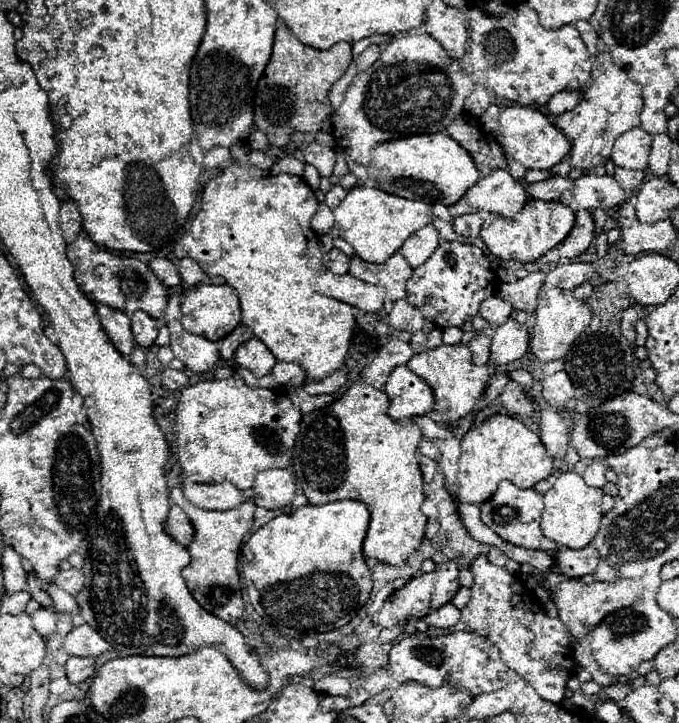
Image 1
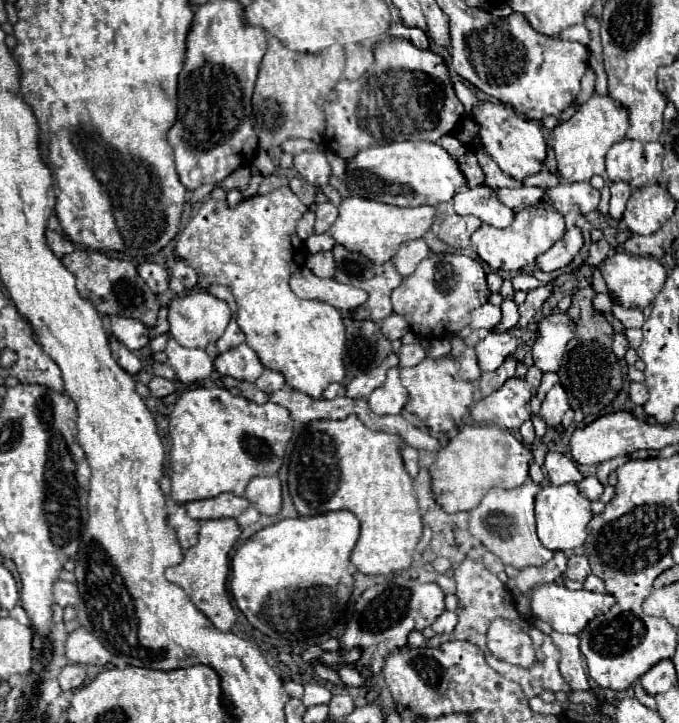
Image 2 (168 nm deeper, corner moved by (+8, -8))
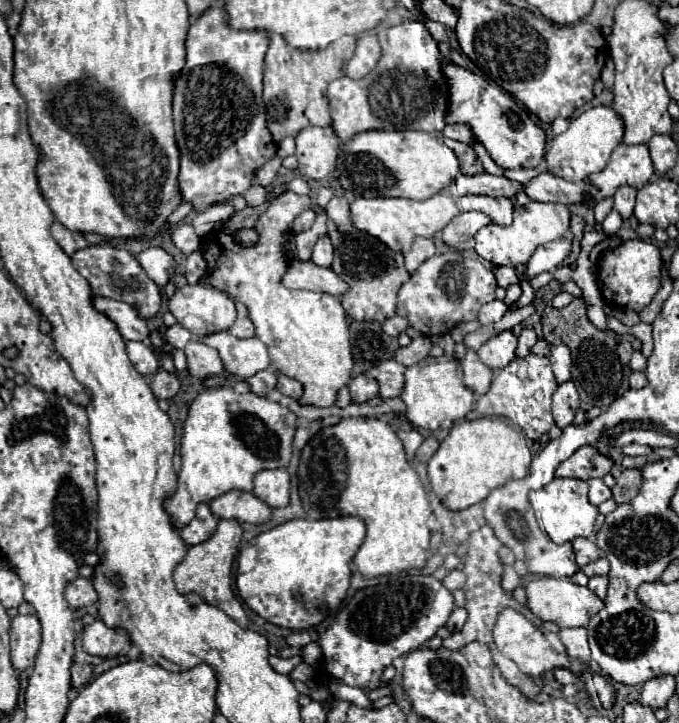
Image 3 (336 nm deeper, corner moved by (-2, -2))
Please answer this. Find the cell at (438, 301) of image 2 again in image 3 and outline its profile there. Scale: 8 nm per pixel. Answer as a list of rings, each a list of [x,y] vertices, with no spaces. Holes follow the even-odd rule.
[[[458,251],[434,255],[400,287],[396,315],[406,317],[410,327],[424,337],[444,335],[458,323],[474,321],[478,309],[494,299],[494,289],[496,277],[482,261],[468,259]]]

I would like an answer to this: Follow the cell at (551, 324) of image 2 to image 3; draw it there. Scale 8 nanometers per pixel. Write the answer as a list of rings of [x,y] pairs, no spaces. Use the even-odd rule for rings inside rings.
[[[552,345],[552,355],[550,355],[550,363],[554,369],[554,377],[558,383],[566,383],[570,381],[570,349],[566,345]]]

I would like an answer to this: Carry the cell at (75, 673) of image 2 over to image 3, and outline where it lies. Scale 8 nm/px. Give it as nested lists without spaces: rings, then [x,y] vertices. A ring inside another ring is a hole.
[[[72,663],[70,667],[70,673],[72,673],[72,687],[80,689],[82,685],[86,685],[92,677],[92,665],[86,665],[86,663]]]

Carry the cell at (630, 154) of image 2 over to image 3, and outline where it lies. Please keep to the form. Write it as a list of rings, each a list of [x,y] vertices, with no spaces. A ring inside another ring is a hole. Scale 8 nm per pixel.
[[[620,143],[612,151],[608,165],[602,171],[592,173],[588,177],[588,183],[592,187],[596,187],[598,195],[596,195],[594,203],[590,203],[590,199],[586,197],[586,205],[590,209],[594,209],[598,201],[612,197],[614,191],[622,185],[642,189],[650,181],[652,175],[654,175],[654,167],[652,167],[648,147],[646,145],[624,145],[624,143]]]

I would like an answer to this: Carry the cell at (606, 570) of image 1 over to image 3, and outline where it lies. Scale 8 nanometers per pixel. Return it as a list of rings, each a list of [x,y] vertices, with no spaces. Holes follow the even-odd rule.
[[[592,577],[592,579],[588,581],[588,589],[590,589],[596,597],[600,597],[600,599],[606,597],[606,587],[608,587],[608,579],[606,579],[606,577]]]

